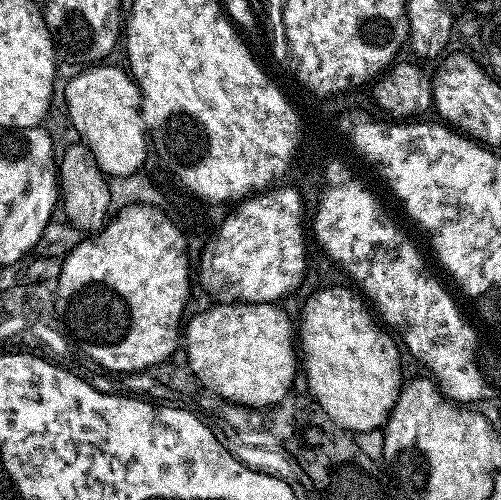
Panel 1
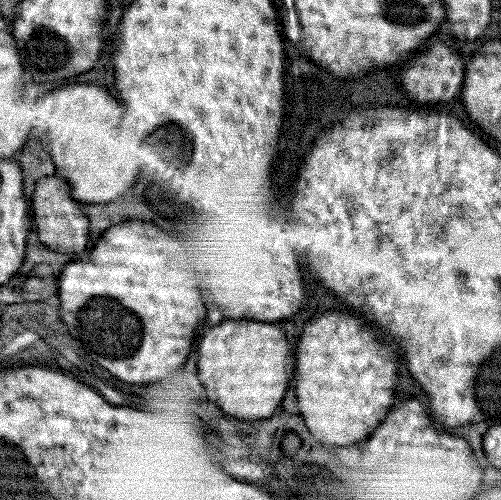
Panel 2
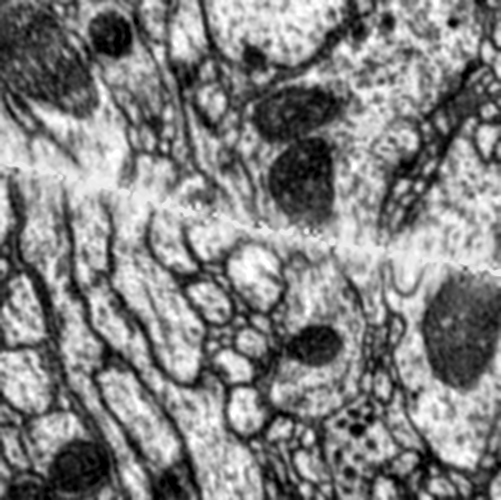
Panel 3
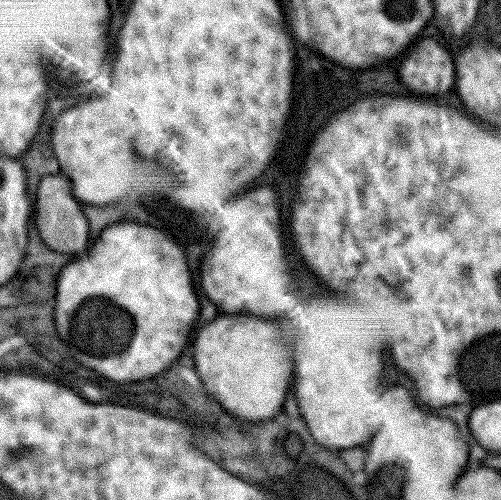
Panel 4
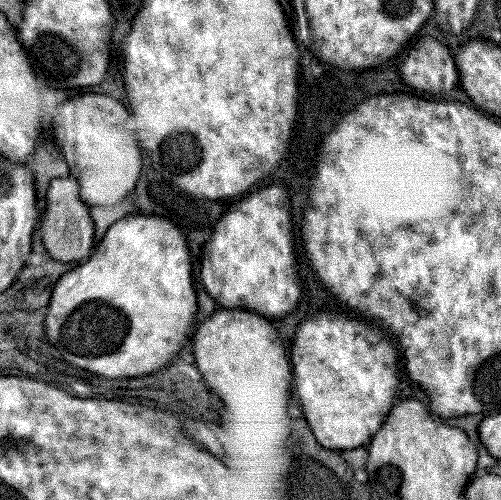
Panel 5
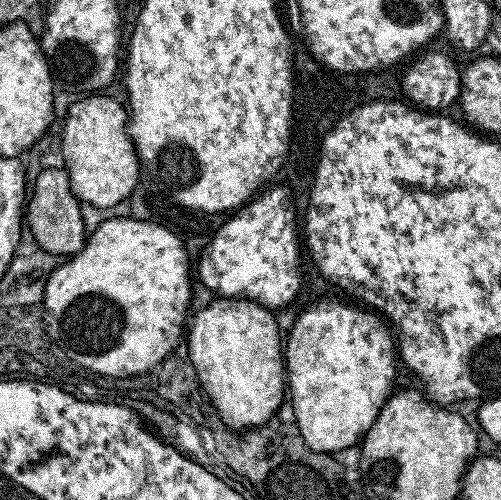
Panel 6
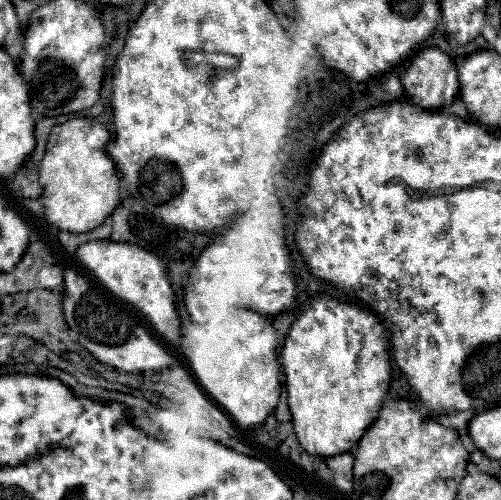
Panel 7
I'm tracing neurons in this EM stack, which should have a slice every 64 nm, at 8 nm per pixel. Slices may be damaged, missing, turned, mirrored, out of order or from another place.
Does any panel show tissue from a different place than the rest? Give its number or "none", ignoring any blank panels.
3

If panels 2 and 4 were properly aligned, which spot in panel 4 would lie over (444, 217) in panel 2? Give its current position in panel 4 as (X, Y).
(452, 206)

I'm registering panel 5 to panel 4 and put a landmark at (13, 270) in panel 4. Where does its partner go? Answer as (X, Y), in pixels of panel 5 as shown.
(9, 280)

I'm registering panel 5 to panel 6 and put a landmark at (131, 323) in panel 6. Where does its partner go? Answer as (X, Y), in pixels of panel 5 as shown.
(136, 331)

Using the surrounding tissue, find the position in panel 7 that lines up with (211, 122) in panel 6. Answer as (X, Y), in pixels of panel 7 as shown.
(199, 139)

